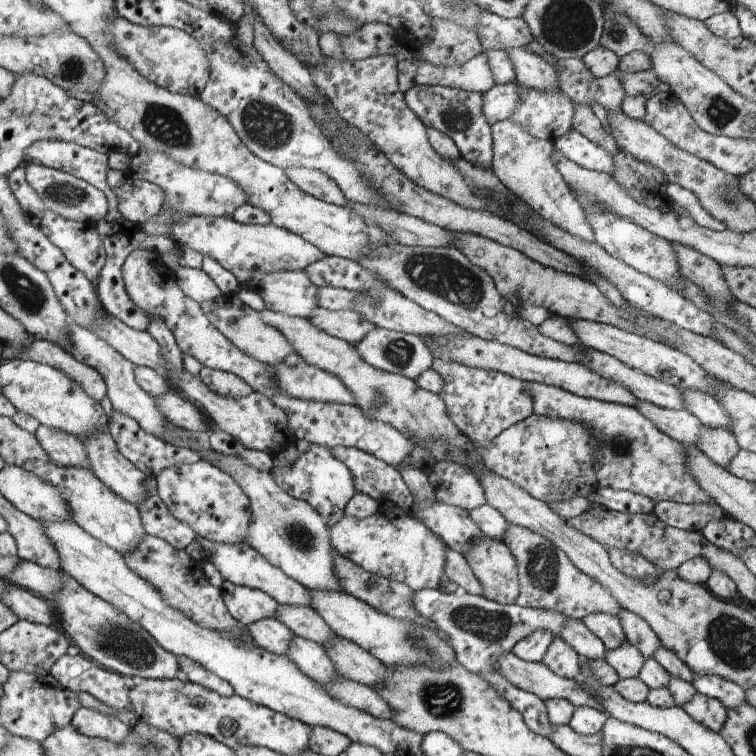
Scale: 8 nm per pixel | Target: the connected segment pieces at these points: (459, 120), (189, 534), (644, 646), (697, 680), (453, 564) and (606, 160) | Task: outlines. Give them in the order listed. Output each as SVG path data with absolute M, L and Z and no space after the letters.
M415 85L406 92L406 101L428 127L447 133L457 143L463 159L493 168L494 134L484 111L484 93L443 85Z
M147 477L144 484L149 497L140 506L140 513L146 532L185 551L199 536L188 524L182 523L162 501L158 493L157 477Z
M622 608L619 618L624 626L628 642L639 647L647 659L653 657L663 646L660 636L653 627L638 614Z
M694 674L694 680L691 682L696 692L709 698L717 699L721 704L724 704L726 709L736 709L743 702L745 702L745 692L740 686L733 684L732 682L723 680L721 677L713 675L702 675L699 677Z
M451 547L447 549L446 555L445 577L457 583L461 587L461 591L484 596L481 581L476 577L466 556Z
M575 129L555 139L556 150L586 169L613 174L614 156Z

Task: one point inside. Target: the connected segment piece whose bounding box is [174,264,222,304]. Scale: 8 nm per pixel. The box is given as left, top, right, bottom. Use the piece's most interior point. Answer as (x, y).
(196, 283)

